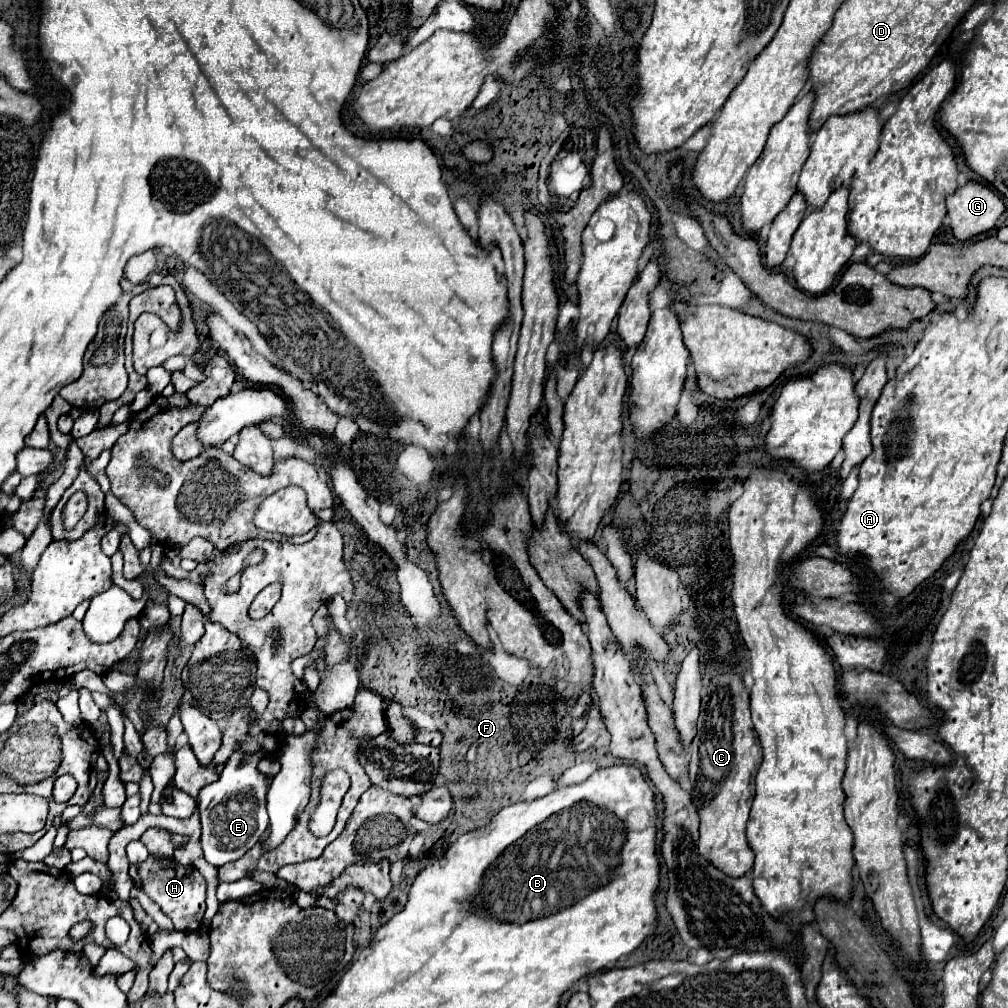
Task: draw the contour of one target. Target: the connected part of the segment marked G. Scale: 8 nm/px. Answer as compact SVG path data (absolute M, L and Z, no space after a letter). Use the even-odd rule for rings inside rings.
M969 180L947 196L947 214L951 218L951 230L959 240L969 240L995 226L997 218L1005 210L999 194L989 186Z

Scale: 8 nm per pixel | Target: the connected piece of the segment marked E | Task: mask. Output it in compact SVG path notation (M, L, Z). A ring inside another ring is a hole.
M239 746L225 762L219 780L203 786L199 790L199 808L201 808L201 828L203 828L203 854L205 858L241 858L249 848L253 848L261 834L265 832L267 818L267 788L271 786L271 776L263 774L257 764L265 758L259 752L243 752Z

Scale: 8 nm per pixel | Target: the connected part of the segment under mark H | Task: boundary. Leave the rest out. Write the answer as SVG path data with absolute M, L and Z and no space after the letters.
M149 856L143 864L139 864L141 890L149 894L149 898L173 920L177 930L197 930L201 926L205 914L205 898L207 898L207 880L195 868L175 864L173 858L155 858Z

